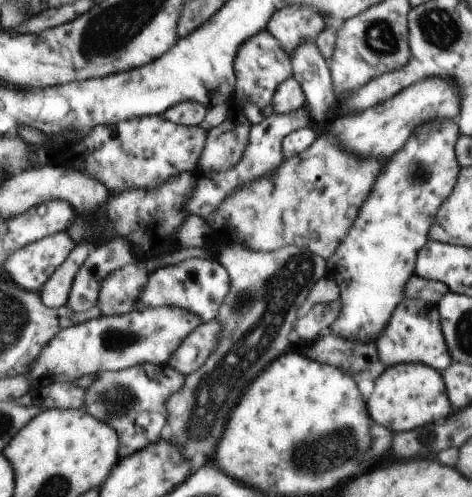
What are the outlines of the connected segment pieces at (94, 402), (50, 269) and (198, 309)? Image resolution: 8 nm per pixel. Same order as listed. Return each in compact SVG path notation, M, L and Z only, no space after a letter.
M155 364L136 365L119 371L100 370L97 373L92 384L84 390L84 410L94 416L100 422L106 422L108 426L112 426L119 434L119 458L124 458L146 448L154 442L158 442L165 434L167 429L168 410L166 410L166 400L178 392L187 376L180 374L178 370L174 370L172 366Z
M66 231L42 238L38 242L12 252L4 260L8 276L24 287L24 290L42 290L71 256L77 242Z
M192 257L179 264L158 268L148 276L146 286L140 292L136 309L178 306L184 308L203 322L210 322L218 316L219 308L231 292L231 276L218 260Z

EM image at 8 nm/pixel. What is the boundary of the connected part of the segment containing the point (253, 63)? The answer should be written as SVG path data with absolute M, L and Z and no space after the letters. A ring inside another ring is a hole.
M267 28L244 42L239 48L239 53L236 54L235 74L238 80L235 84L233 99L235 103L242 106L242 110L246 112L247 119L252 125L260 124L262 120L266 120L274 113L272 100L276 88L284 80L293 76L291 55L286 52L288 50L282 48L282 44L272 36L270 29Z

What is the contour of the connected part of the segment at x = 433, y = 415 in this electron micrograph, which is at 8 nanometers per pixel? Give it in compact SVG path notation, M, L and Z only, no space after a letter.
M425 364L387 367L374 384L374 392L366 399L368 414L374 423L381 424L392 432L408 432L446 420L454 411L448 400L442 373Z

